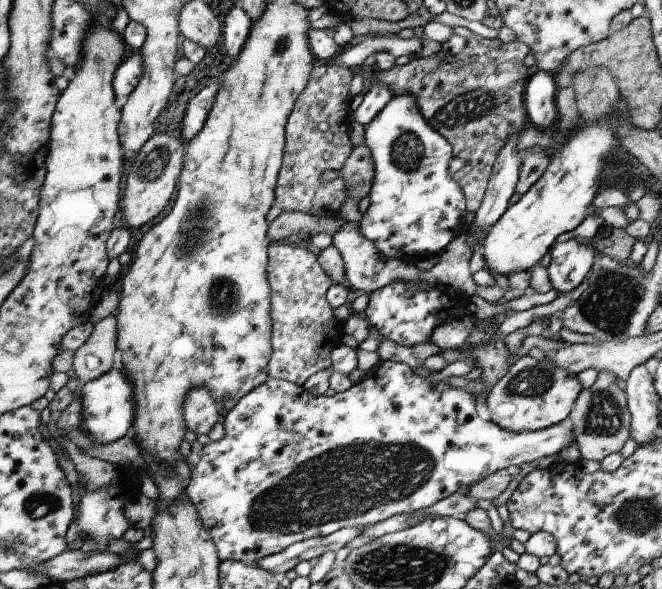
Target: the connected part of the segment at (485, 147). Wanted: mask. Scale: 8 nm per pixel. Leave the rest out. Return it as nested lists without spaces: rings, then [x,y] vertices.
[[[472,33],[465,41],[464,50],[458,54],[438,49],[434,54],[416,56],[405,65],[394,65],[387,71],[380,72],[381,81],[389,86],[393,96],[412,93],[416,97],[424,118],[451,144],[453,153],[449,162],[449,173],[462,188],[466,210],[474,214],[484,198],[487,182],[503,146],[528,125],[527,108],[523,97],[528,79],[524,58],[528,53],[529,48],[518,40],[503,43],[498,38],[487,39]]]

